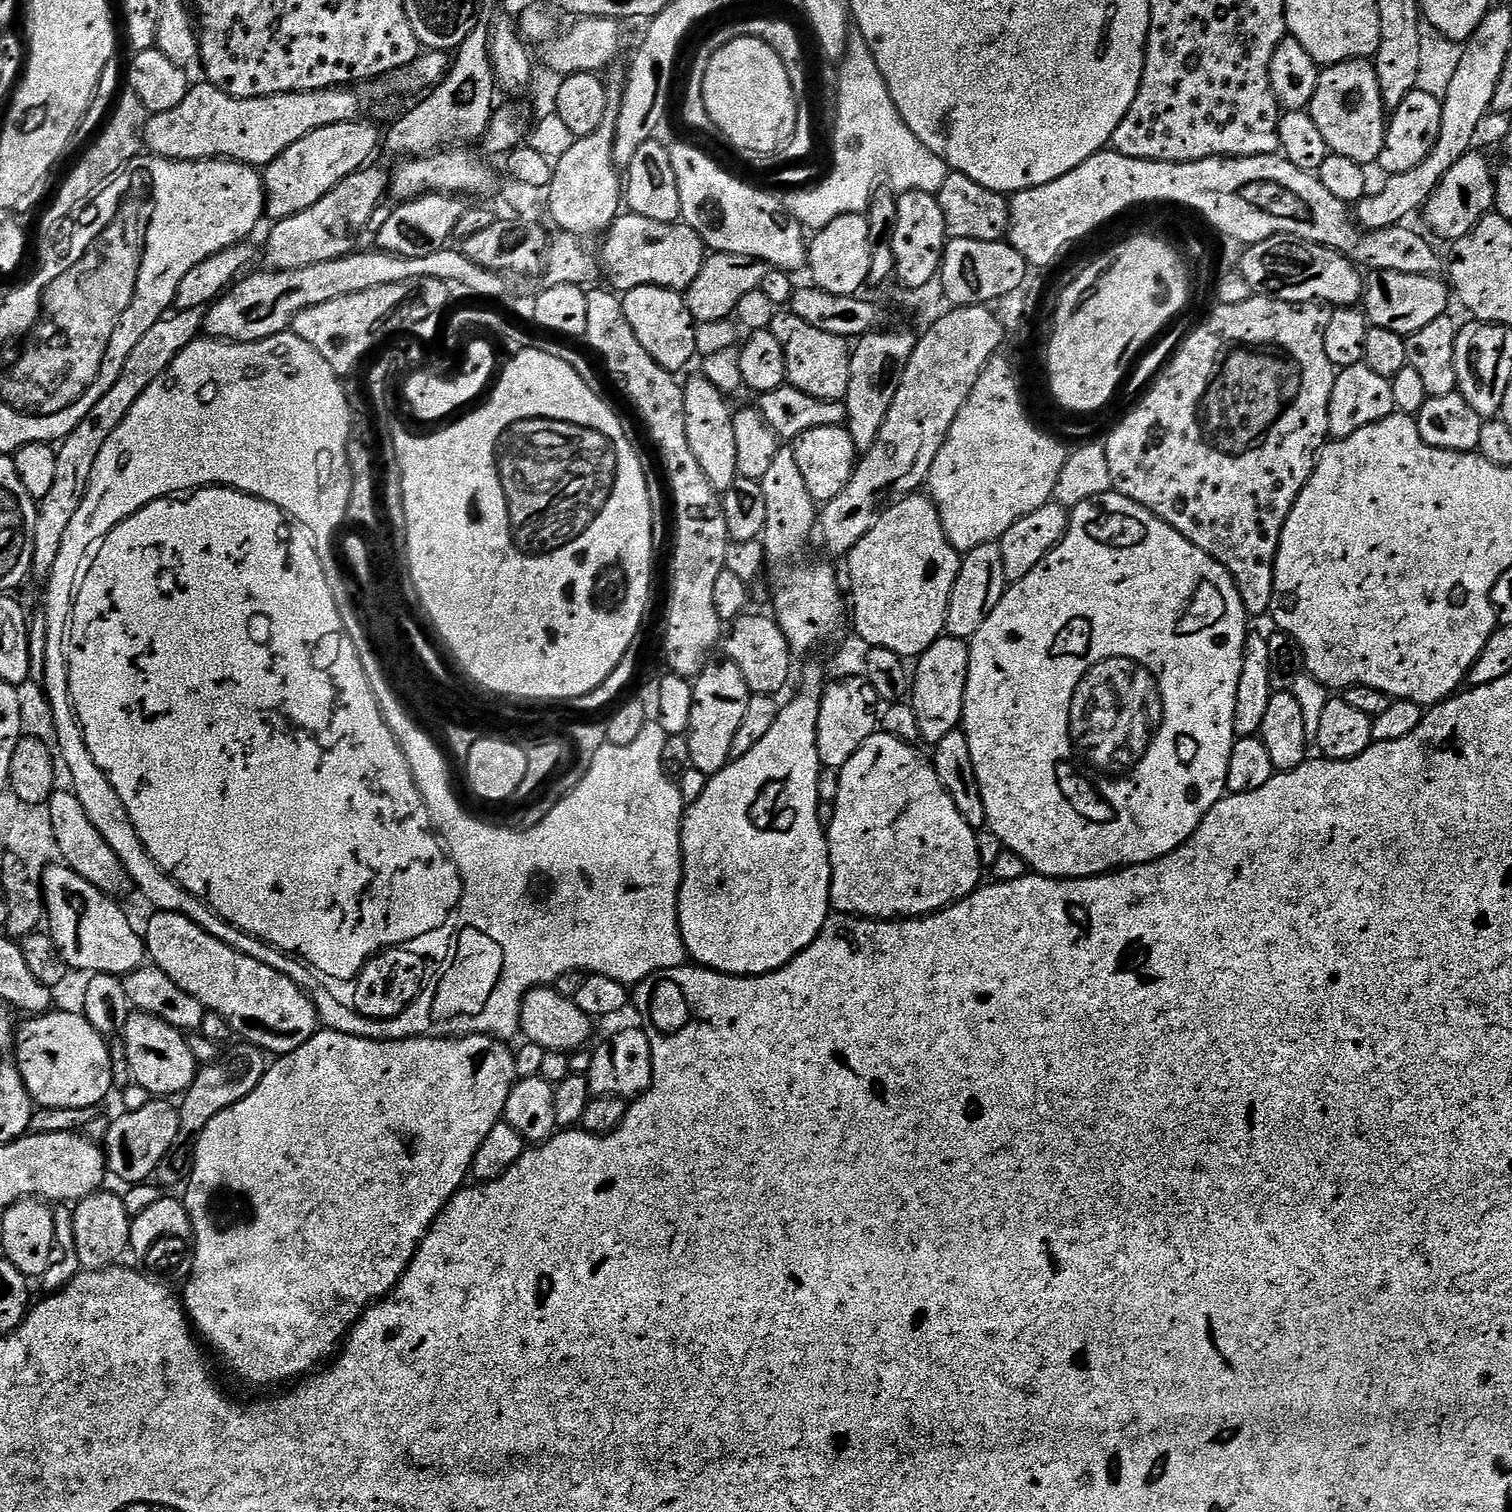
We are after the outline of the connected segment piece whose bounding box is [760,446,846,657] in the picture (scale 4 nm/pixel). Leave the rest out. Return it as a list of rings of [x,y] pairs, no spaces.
[[[781,447],[774,454],[774,463],[770,470],[766,470],[760,481],[762,490],[766,494],[766,526],[762,541],[764,543],[767,563],[772,566],[772,572],[780,583],[780,597],[776,600],[774,619],[786,634],[793,653],[797,657],[808,656],[827,636],[832,636],[843,624],[846,624],[846,596],[840,593],[840,580],[836,572],[828,564],[800,564],[804,560],[804,551],[808,548],[808,539],[814,536],[818,528],[818,502],[806,490],[806,482],[802,478],[802,469],[798,467],[798,458],[791,447]]]

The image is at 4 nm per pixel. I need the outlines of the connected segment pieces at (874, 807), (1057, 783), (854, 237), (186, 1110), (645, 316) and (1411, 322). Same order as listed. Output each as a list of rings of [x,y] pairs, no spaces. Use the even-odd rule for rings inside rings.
[[[880,730],[869,737],[843,768],[839,769],[838,798],[831,809],[831,811],[833,810],[832,821],[827,821],[826,824],[828,853],[832,867],[832,906],[837,913],[846,916],[863,916],[869,920],[911,920],[929,916],[932,912],[941,912],[943,908],[949,908],[950,905],[965,900],[970,893],[981,887],[982,865],[976,841],[977,829],[971,828],[966,822],[966,818],[962,818],[962,814],[958,814],[958,806],[954,806],[954,798],[950,798],[950,794],[942,786],[935,768],[925,757],[923,760],[912,748],[915,747],[909,741],[899,740],[891,736],[889,732]]]
[[[1114,491],[1102,494],[1098,498],[1090,498],[1078,505],[1077,508],[1071,509],[1068,517],[1068,529],[1062,542],[1058,542],[1058,546],[1054,546],[1054,550],[1050,550],[1050,554],[1046,554],[1046,558],[1042,558],[1042,562],[1038,562],[1038,566],[1034,566],[1034,570],[1030,570],[1030,574],[1026,574],[1026,578],[1005,587],[1000,604],[990,614],[990,618],[986,618],[986,622],[982,622],[982,630],[978,630],[978,634],[974,634],[968,644],[970,670],[966,678],[962,730],[966,734],[966,742],[970,742],[970,758],[974,761],[974,774],[978,774],[978,790],[982,790],[982,806],[986,806],[987,827],[994,834],[998,834],[1005,849],[1018,854],[1018,858],[1025,860],[1033,873],[1051,876],[1058,880],[1085,880],[1088,876],[1103,876],[1122,868],[1131,868],[1133,864],[1148,864],[1152,860],[1157,860],[1178,850],[1178,846],[1186,843],[1190,834],[1194,834],[1194,830],[1198,830],[1202,818],[1206,818],[1208,811],[1226,795],[1230,754],[1232,745],[1238,739],[1234,730],[1234,702],[1238,698],[1238,678],[1242,678],[1244,647],[1250,635],[1248,623],[1250,623],[1250,617],[1242,606],[1242,598],[1238,594],[1238,586],[1232,575],[1218,561],[1210,558],[1210,554],[1198,550],[1198,546],[1194,546],[1189,540],[1182,538],[1182,534],[1178,534],[1178,530],[1174,530],[1166,522],[1158,519],[1150,509],[1143,508],[1138,502]],[[1079,712],[1092,712],[1088,724],[1076,724],[1073,728],[1068,728],[1072,724],[1072,716],[1078,715]],[[1108,716],[1112,719],[1113,726],[1116,727],[1116,733],[1112,736],[1112,740],[1116,744],[1111,744],[1108,741]]]
[[[859,211],[842,214],[830,222],[830,226],[819,229],[808,245],[807,271],[812,271],[811,283],[817,288],[839,296],[855,296],[863,284],[869,283],[872,265],[872,239],[867,215]]]
[[[240,1042],[237,1045],[237,1048],[229,1047],[213,1064],[203,1065],[197,1071],[194,1082],[189,1086],[187,1092],[183,1093],[179,1101],[180,1129],[176,1145],[172,1147],[168,1157],[157,1168],[155,1175],[155,1179],[161,1180],[168,1190],[176,1190],[172,1188],[178,1187],[179,1184],[180,1187],[187,1185],[188,1179],[192,1177],[192,1162],[196,1155],[196,1137],[208,1125],[210,1118],[217,1116],[222,1109],[242,1102],[242,1098],[249,1096],[258,1086],[258,1082],[262,1082],[262,1078],[268,1073],[270,1060],[264,1049],[247,1042]]]
[[[638,286],[634,290],[623,293],[626,322],[634,330],[638,342],[646,349],[646,354],[658,362],[667,372],[680,374],[680,371],[697,359],[695,336],[698,321],[692,317],[688,309],[687,299],[672,288],[659,288],[658,286]]]
[[[1372,272],[1364,286],[1362,311],[1371,327],[1394,330],[1405,337],[1414,330],[1422,330],[1422,326],[1434,322],[1434,318],[1445,315],[1449,311],[1448,296],[1450,300],[1449,285],[1436,276]]]

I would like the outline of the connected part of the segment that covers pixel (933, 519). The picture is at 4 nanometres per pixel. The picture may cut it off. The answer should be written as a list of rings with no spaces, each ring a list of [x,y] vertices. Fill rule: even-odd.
[[[909,494],[889,503],[879,513],[872,529],[848,551],[846,557],[848,580],[852,583],[850,624],[856,627],[853,628],[855,635],[865,639],[870,648],[894,650],[894,654],[905,658],[919,658],[935,640],[945,635],[950,594],[958,578],[961,559],[961,553],[950,546],[946,530],[942,530],[942,518],[931,496]]]

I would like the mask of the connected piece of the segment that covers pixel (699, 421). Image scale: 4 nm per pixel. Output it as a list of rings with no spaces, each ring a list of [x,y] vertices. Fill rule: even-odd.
[[[696,374],[693,380],[684,380],[684,401],[686,402],[686,438],[690,441],[690,451],[694,459],[702,465],[710,486],[718,494],[734,486],[738,470],[738,445],[734,439],[734,408],[728,405],[729,397],[714,386],[714,382]]]

